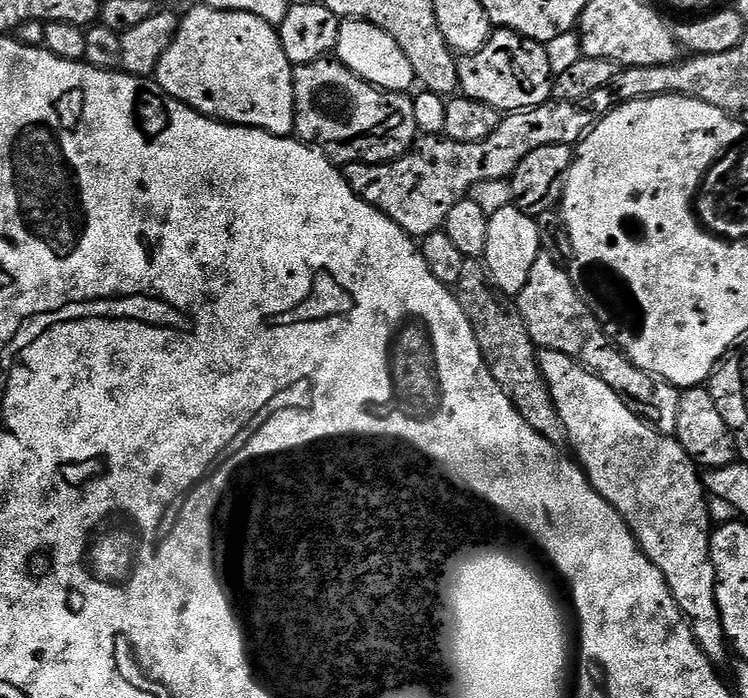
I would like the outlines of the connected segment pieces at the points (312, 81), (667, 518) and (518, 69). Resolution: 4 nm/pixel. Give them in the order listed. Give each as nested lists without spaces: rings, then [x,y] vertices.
[[[335,58],[295,65],[292,70],[292,81],[294,82],[295,139],[323,152],[337,165],[386,164],[390,160],[405,156],[418,139],[411,95],[375,88],[362,78],[358,78],[345,64]]]
[[[541,351],[538,359],[540,374],[544,377],[544,384],[564,428],[566,444],[572,447],[571,455],[584,469],[593,490],[627,522],[640,551],[646,553],[651,564],[658,566],[666,586],[672,591],[674,602],[680,607],[685,620],[692,625],[692,633],[702,654],[706,654],[713,664],[723,665],[724,658],[730,654],[730,645],[722,630],[722,618],[716,601],[716,579],[708,557],[710,523],[708,512],[704,509],[706,493],[697,465],[685,454],[678,441],[644,423],[624,405],[614,390],[610,390],[610,386],[606,386],[606,382],[586,371],[578,362],[566,358],[566,354],[546,351]]]
[[[496,28],[476,53],[461,55],[456,60],[460,79],[459,91],[472,100],[489,104],[501,114],[524,112],[549,103],[552,95],[550,58],[546,58],[544,45],[537,40],[519,36],[509,28]]]

